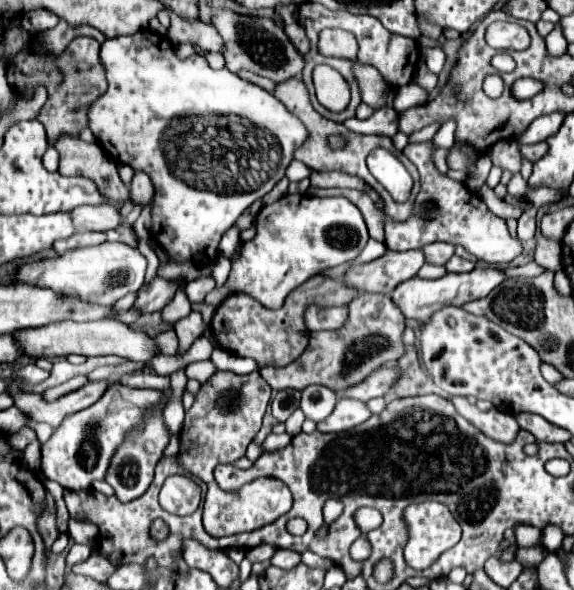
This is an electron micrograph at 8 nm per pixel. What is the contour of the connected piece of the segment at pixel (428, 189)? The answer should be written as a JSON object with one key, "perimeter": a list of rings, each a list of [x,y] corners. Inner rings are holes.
{"perimeter":[[[414,143],[402,151],[420,173],[420,193],[414,201],[414,211],[406,221],[394,221],[384,215],[384,233],[386,233],[386,247],[390,251],[410,251],[422,249],[428,243],[444,241],[450,245],[462,245],[470,255],[480,261],[504,265],[516,259],[522,253],[522,245],[518,239],[510,237],[506,221],[496,217],[488,211],[480,195],[470,191],[464,183],[452,181],[446,175],[440,175],[432,163],[432,143]]]}

